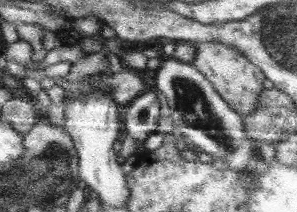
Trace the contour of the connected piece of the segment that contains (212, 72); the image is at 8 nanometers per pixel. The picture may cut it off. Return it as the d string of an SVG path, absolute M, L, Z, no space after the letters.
M217 40L198 43L192 64L208 78L220 96L240 115L257 111L260 105L260 95L264 91L263 81L266 75L260 66L249 61L247 55L235 46L225 45Z

